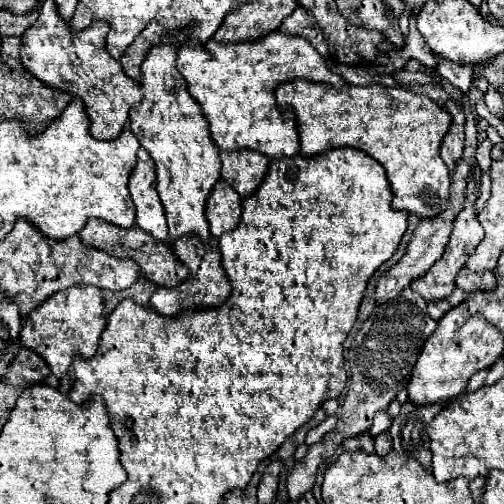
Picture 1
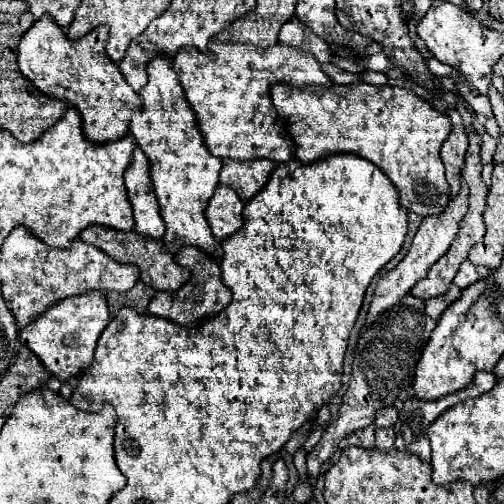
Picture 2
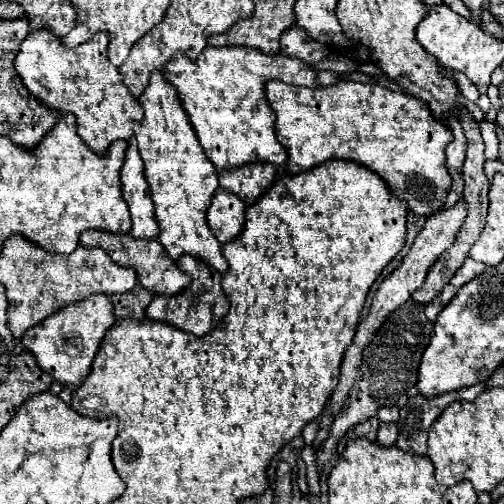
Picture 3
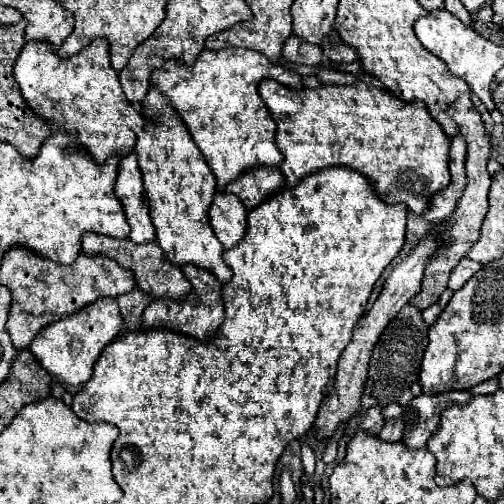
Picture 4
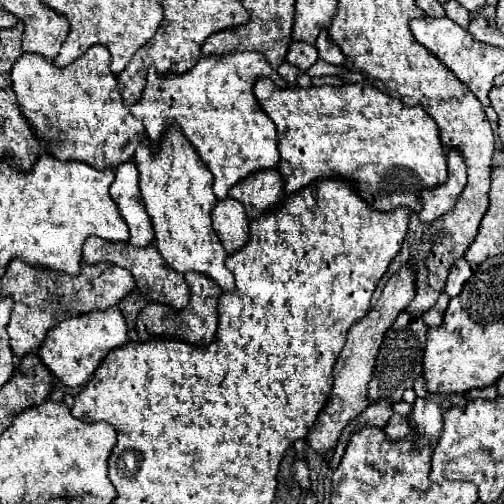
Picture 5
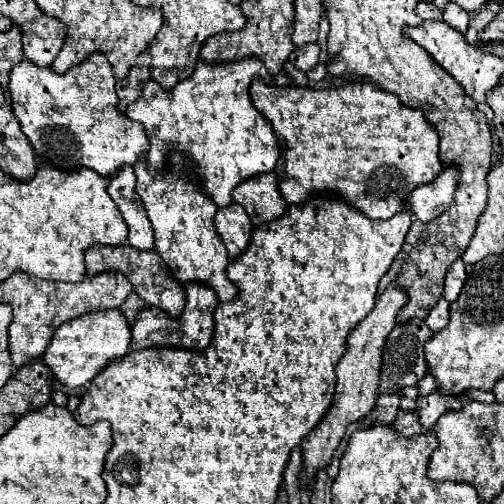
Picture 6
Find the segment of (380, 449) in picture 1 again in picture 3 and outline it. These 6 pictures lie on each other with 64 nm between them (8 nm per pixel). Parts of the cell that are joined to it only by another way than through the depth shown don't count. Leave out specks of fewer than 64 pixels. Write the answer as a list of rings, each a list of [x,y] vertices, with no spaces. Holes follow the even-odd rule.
[[[382,422],[378,428],[378,442],[382,446],[392,446],[398,438],[398,426],[394,422]]]

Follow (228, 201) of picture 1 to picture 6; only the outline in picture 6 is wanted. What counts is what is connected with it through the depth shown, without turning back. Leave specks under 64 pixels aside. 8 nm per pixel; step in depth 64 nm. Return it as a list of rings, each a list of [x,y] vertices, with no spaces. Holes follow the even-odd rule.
[[[240,204],[220,208],[214,216],[214,224],[222,242],[226,244],[230,260],[240,256],[248,248],[252,238],[252,222],[244,208],[240,208]]]

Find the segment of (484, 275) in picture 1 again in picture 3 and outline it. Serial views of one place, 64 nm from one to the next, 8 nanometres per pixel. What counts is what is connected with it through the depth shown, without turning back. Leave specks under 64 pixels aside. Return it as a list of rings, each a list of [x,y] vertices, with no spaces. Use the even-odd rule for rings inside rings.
[[[466,258],[464,260],[464,264],[456,270],[456,274],[452,276],[452,280],[450,280],[450,284],[454,286],[454,288],[460,288],[460,286],[464,286],[466,282],[470,282],[474,276],[480,276],[482,272],[484,272],[484,264],[482,262],[476,262],[476,260],[472,260],[472,258]]]

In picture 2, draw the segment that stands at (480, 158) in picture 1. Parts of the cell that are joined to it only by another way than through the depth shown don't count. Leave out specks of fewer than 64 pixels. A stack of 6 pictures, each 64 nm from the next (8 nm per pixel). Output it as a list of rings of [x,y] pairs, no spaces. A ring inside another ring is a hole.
[[[486,131],[482,136],[482,145],[480,148],[480,156],[482,164],[492,163],[493,156],[497,147],[498,141],[492,138]]]

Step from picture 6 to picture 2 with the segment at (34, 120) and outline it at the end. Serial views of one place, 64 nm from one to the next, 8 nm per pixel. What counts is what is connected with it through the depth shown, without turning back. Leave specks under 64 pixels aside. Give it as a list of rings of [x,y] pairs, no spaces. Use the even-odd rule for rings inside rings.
[[[42,16],[32,28],[22,36],[18,44],[18,68],[32,82],[32,86],[58,100],[66,100],[70,106],[78,108],[82,116],[82,132],[88,142],[106,144],[120,140],[128,134],[128,124],[132,112],[138,110],[138,94],[128,86],[118,64],[114,64],[106,54],[108,26],[100,26],[86,34],[84,38],[70,42],[66,32],[62,32],[48,16]]]

